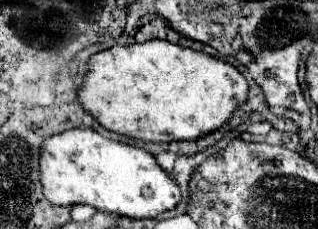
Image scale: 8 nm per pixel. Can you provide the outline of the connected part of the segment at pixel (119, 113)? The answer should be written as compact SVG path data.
M166 40L112 46L88 60L78 102L106 130L144 140L196 140L220 128L238 104L246 102L248 84L230 64Z

